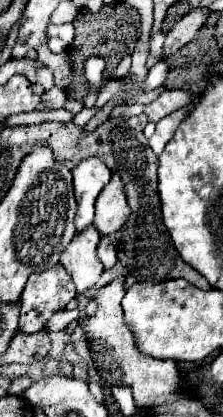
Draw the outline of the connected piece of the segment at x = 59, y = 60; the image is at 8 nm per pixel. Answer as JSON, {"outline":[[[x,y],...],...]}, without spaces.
{"outline":[[[42,43],[42,47],[36,47],[36,53],[38,53],[38,59],[54,71],[54,83],[60,89],[66,89],[70,85],[70,59],[68,59],[68,54],[66,52],[60,55],[50,53],[48,43]]]}

